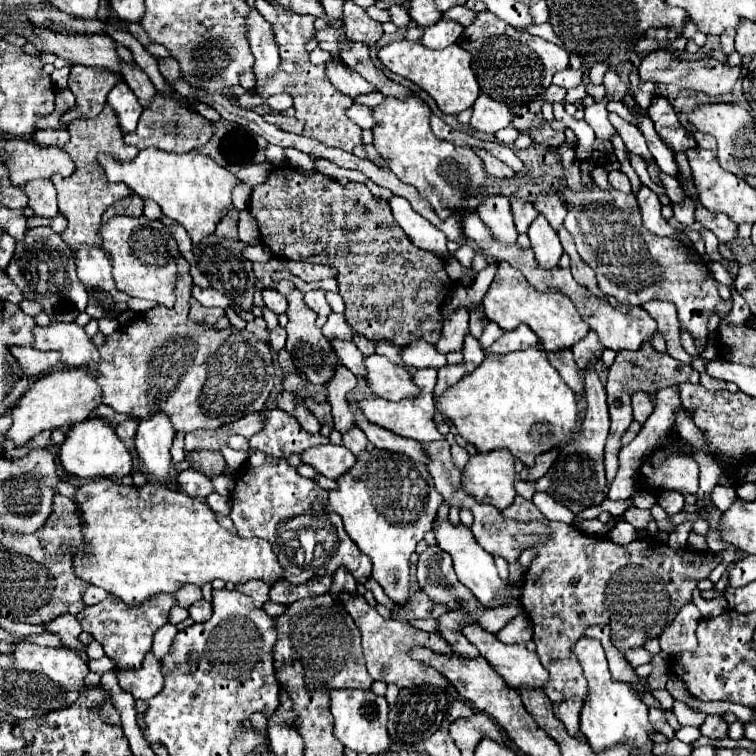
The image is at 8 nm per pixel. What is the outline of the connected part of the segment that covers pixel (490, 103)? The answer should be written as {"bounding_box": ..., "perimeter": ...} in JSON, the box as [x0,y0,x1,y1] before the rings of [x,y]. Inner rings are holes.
{"bounding_box":[471,94,513,134],"perimeter":[[[479,94],[479,98],[473,104],[473,116],[471,126],[481,132],[495,134],[501,128],[507,128],[513,120],[513,110],[493,98],[489,94]]]}

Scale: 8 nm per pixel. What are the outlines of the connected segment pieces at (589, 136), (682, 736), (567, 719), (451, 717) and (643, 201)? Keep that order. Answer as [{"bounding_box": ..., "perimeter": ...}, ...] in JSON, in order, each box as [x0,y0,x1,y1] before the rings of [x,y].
[{"bounding_box":[553,102,595,160],"perimeter":[[[561,102],[553,104],[553,110],[555,110],[555,118],[561,120],[565,126],[569,126],[575,132],[575,136],[577,136],[577,158],[581,158],[581,160],[591,158],[591,154],[593,154],[593,140],[595,140],[593,128],[585,120],[575,120],[573,116],[569,116]]]},{"bounding_box":[675,726,701,744],"perimeter":[[[683,726],[677,734],[675,734],[681,742],[687,742],[687,744],[693,744],[695,740],[699,740],[701,738],[701,732],[699,732],[699,728],[693,728],[693,726]]]},{"bounding_box":[553,698,587,742],"perimeter":[[[569,698],[565,702],[559,702],[559,704],[553,704],[553,714],[565,724],[569,736],[581,740],[581,742],[587,742],[587,738],[583,736],[583,732],[579,730],[579,714],[581,714],[581,706],[583,706],[583,700],[581,698]]]},{"bounding_box":[446,700,474,723],"perimeter":[[[454,700],[446,713],[446,720],[452,723],[458,718],[470,718],[474,714],[474,710],[462,700]]]},{"bounding_box":[637,186,687,240],"perimeter":[[[641,186],[637,200],[639,200],[641,214],[643,214],[643,226],[647,230],[651,230],[657,236],[667,236],[667,238],[677,238],[677,240],[687,238],[683,232],[669,226],[669,222],[661,216],[661,204],[655,192],[651,192],[647,186]]]}]

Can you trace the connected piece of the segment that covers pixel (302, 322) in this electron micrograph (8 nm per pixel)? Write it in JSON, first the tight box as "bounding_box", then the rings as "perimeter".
{"bounding_box":[275,280,339,386],"perimeter":[[[279,280],[279,282],[275,282],[275,290],[281,292],[289,302],[289,308],[285,312],[289,322],[287,322],[285,330],[287,330],[287,352],[291,354],[291,358],[295,362],[295,368],[313,386],[323,386],[333,376],[339,358],[333,352],[329,340],[325,340],[321,330],[315,326],[317,314],[313,310],[309,310],[309,306],[303,302],[303,294],[297,290],[297,286],[291,280]]]}

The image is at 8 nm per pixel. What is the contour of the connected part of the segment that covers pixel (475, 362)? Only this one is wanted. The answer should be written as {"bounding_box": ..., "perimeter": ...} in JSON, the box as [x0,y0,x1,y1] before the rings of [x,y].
{"bounding_box":[463,334,485,372],"perimeter":[[[471,334],[465,336],[465,346],[463,346],[463,354],[465,354],[465,368],[467,372],[473,372],[485,358],[485,352],[479,346],[479,340],[473,338]]]}

